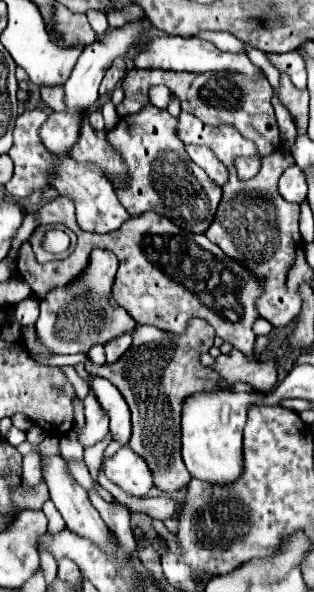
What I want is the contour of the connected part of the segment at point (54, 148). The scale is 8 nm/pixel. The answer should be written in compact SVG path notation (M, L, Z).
M144 17L140 21L132 21L120 29L110 29L100 41L84 47L82 55L76 61L76 67L72 71L72 75L68 77L68 81L64 83L64 103L66 109L60 113L50 113L48 119L44 121L44 125L40 127L40 139L44 143L44 147L54 153L56 157L68 157L72 147L76 145L78 137L80 137L80 127L82 127L82 119L84 115L90 111L90 107L94 107L96 99L98 99L98 87L100 81L104 77L104 73L108 71L108 67L112 65L114 57L122 57L124 53L128 53L130 47L136 47L144 35L148 35L152 31L152 23Z

